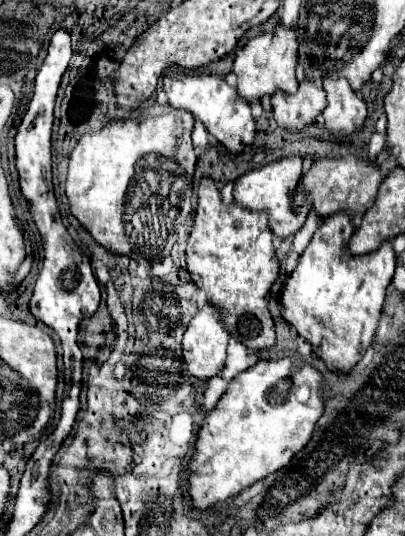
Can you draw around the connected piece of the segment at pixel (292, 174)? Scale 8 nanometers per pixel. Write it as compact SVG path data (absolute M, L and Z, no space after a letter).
M292 156L292 158L282 158L278 162L264 164L258 170L246 172L244 176L234 180L234 202L242 204L246 210L262 210L268 214L268 226L272 228L272 234L278 238L286 238L294 232L298 232L306 220L306 210L304 216L296 216L292 208L292 196L298 186L302 172L302 158Z

